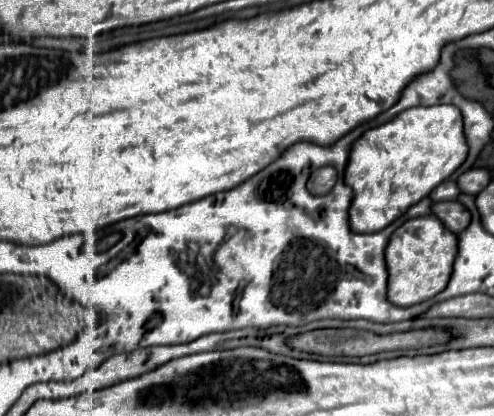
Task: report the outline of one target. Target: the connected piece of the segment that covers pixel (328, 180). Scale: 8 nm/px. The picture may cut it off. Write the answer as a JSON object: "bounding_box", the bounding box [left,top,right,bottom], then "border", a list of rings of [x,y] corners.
{"bounding_box":[308,166,336,194],"border":[[[324,166],[316,170],[308,180],[308,190],[312,194],[328,194],[336,182],[336,172],[332,166]]]}

